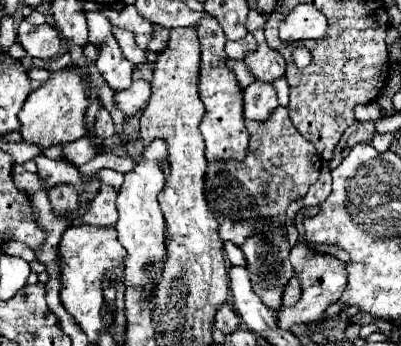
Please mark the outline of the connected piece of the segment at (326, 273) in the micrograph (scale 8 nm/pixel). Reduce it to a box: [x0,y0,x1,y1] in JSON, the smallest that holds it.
[276,240,348,330]

